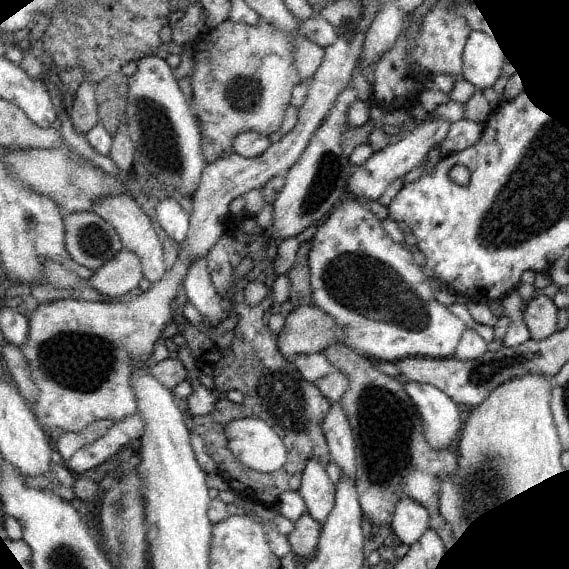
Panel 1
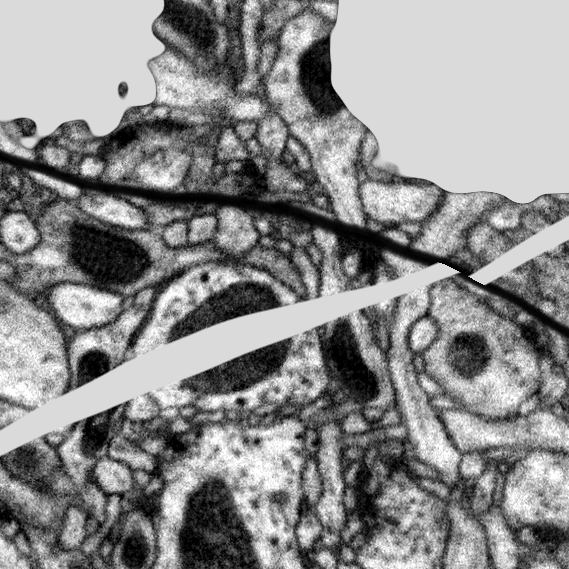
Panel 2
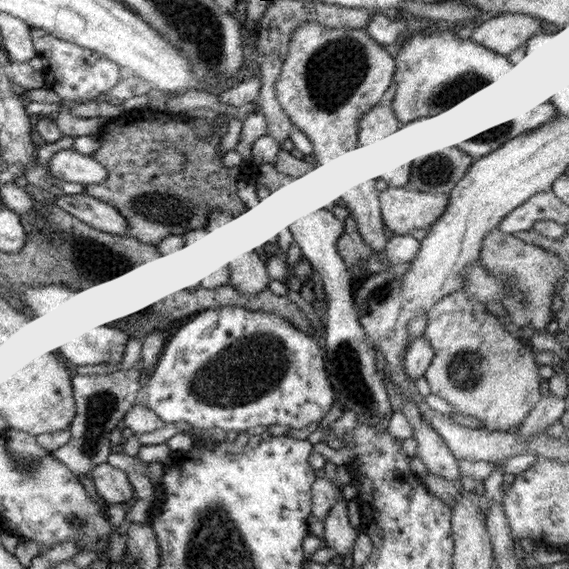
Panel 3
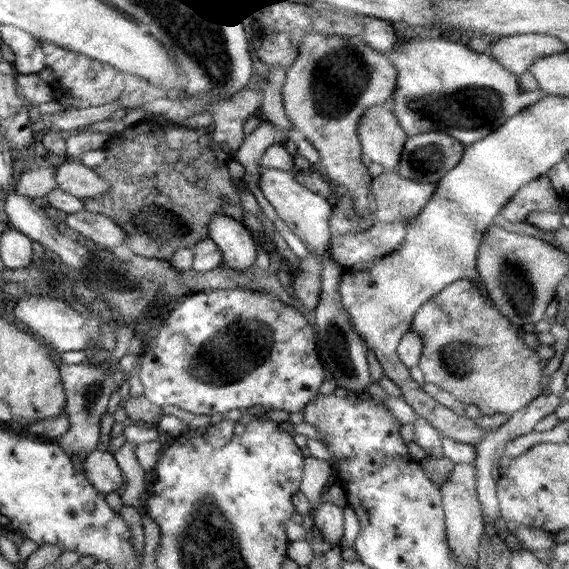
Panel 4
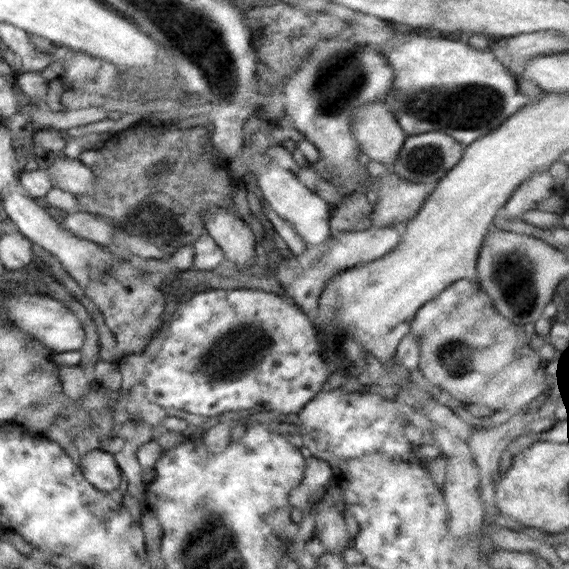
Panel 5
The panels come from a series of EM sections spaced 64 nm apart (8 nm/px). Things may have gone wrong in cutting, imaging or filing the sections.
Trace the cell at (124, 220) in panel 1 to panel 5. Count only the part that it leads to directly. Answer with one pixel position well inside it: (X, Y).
(398, 202)

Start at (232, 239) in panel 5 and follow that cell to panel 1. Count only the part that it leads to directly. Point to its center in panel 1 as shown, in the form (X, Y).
(309, 329)

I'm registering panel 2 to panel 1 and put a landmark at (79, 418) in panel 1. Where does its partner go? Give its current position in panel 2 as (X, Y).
(288, 34)

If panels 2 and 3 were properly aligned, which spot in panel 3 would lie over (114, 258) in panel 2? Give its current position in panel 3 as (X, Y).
(107, 266)

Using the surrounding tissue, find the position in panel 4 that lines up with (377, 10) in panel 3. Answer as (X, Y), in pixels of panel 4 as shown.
(382, 18)

